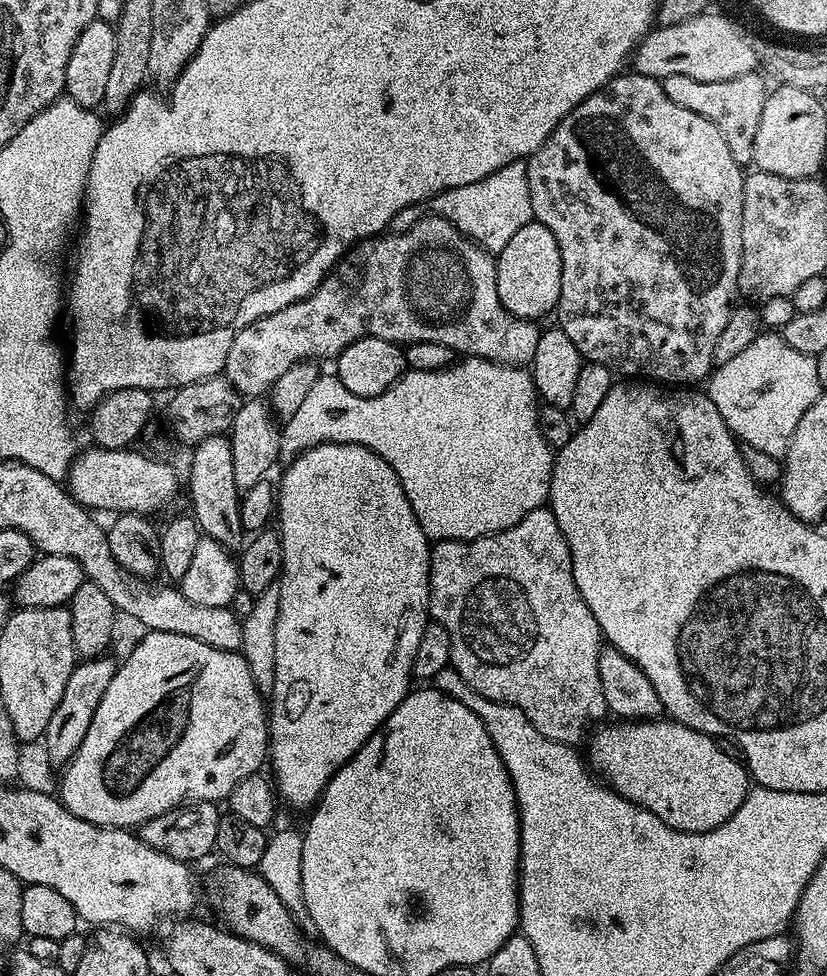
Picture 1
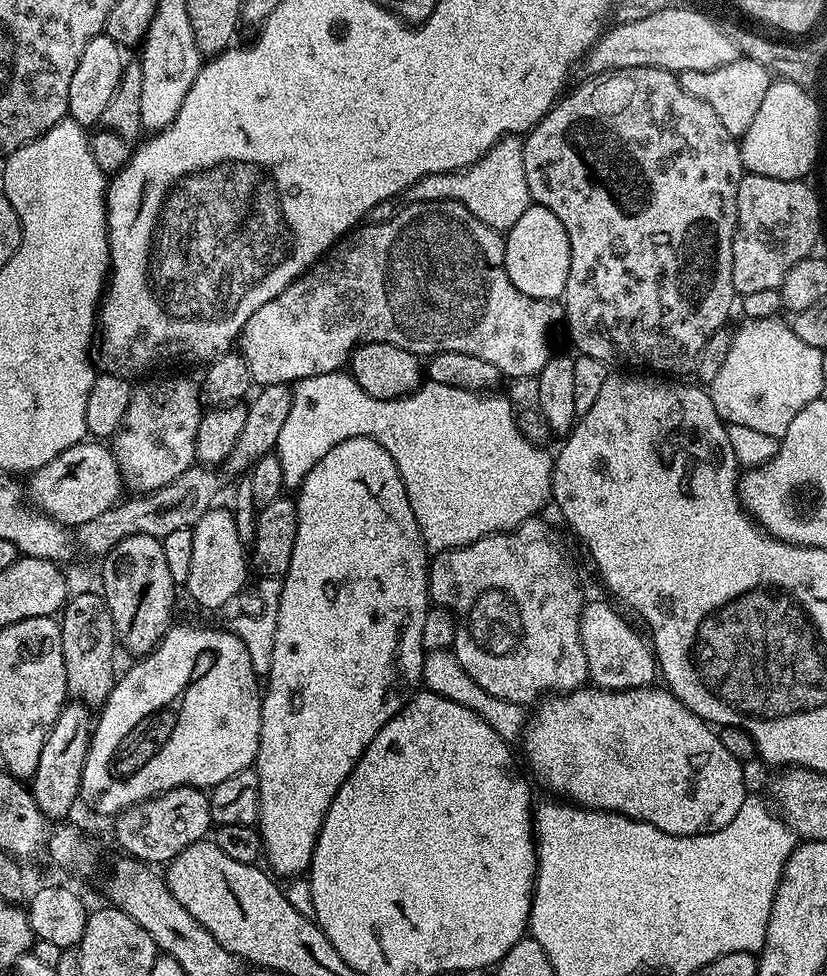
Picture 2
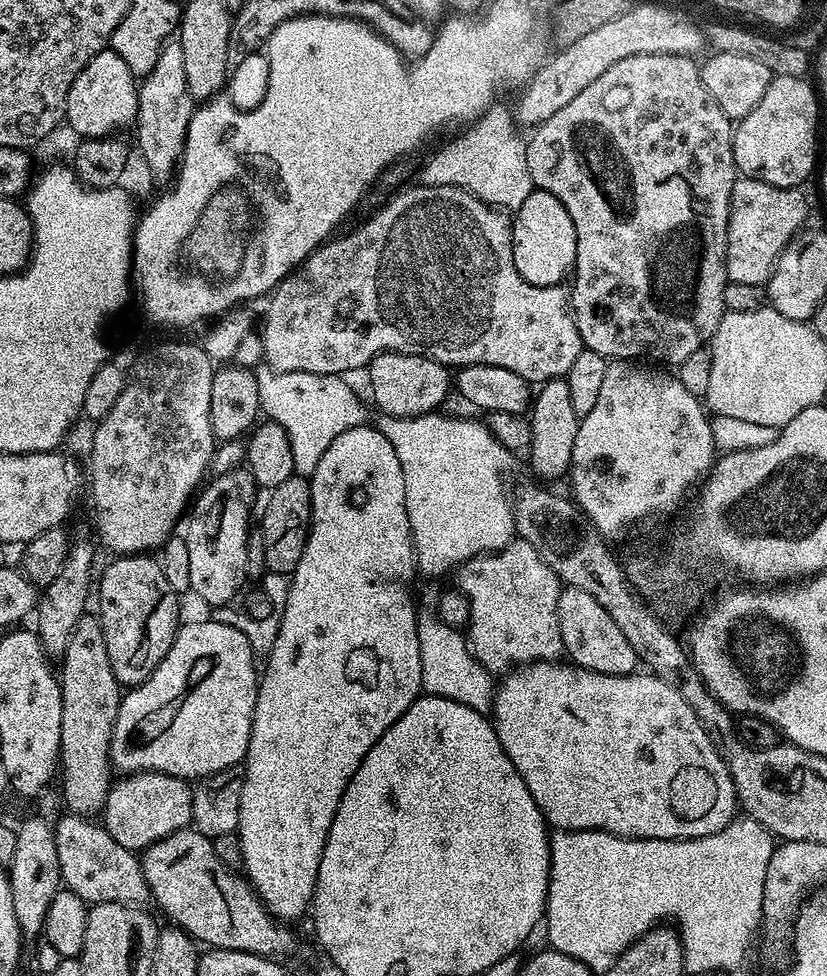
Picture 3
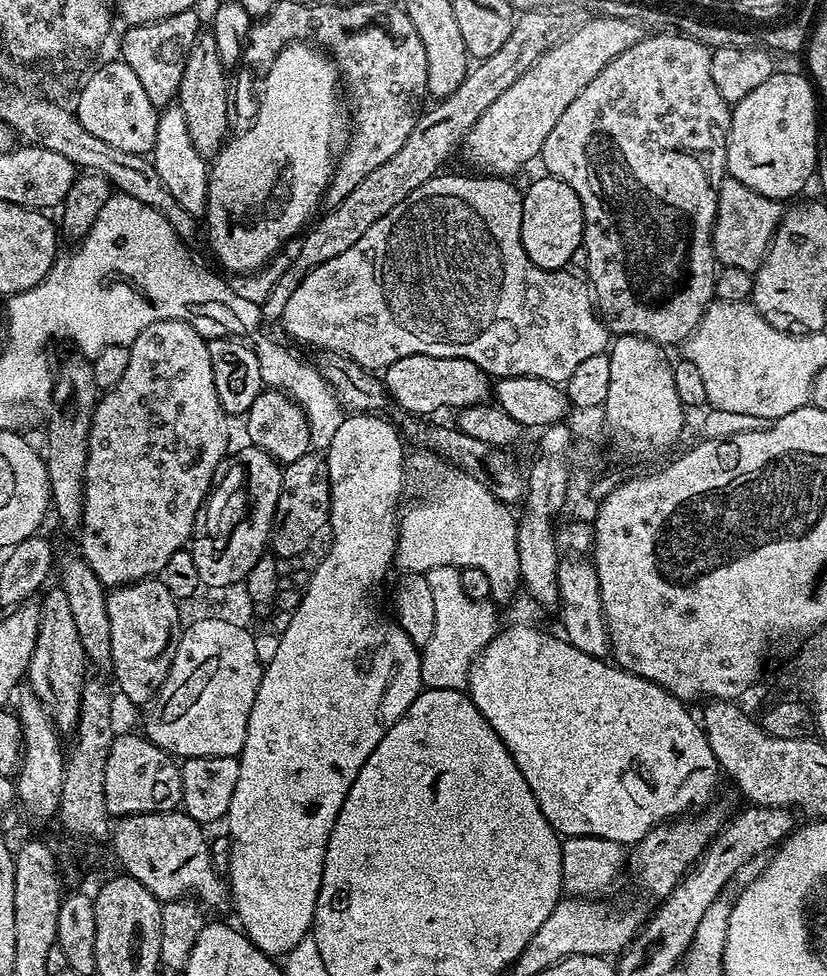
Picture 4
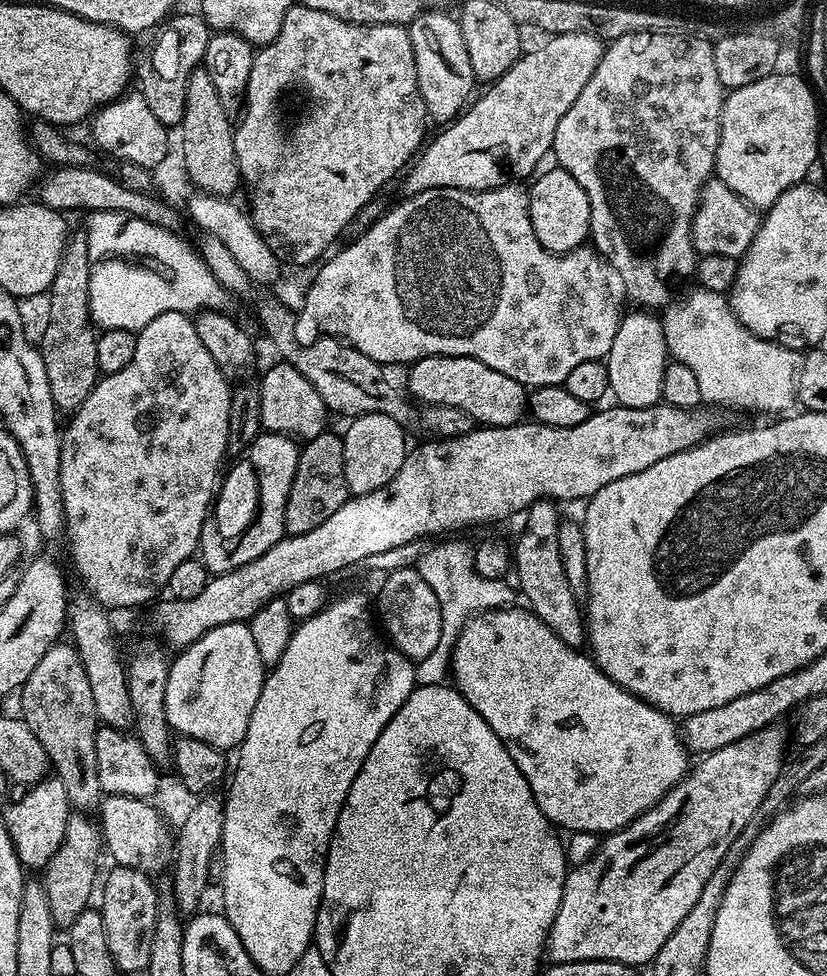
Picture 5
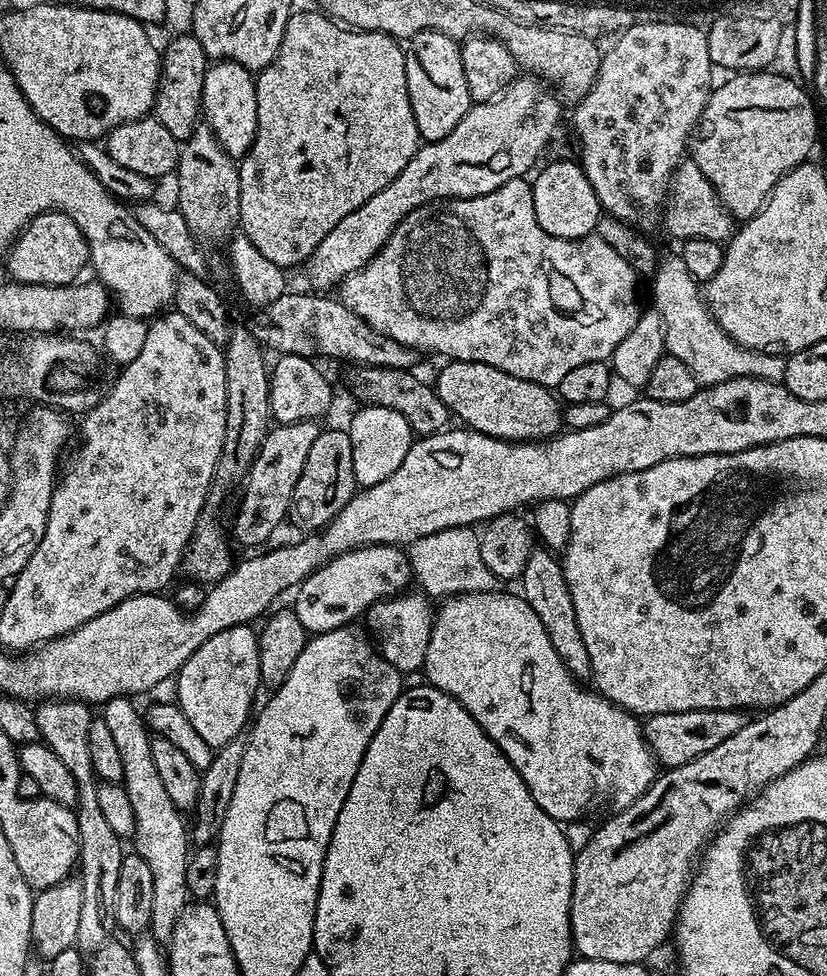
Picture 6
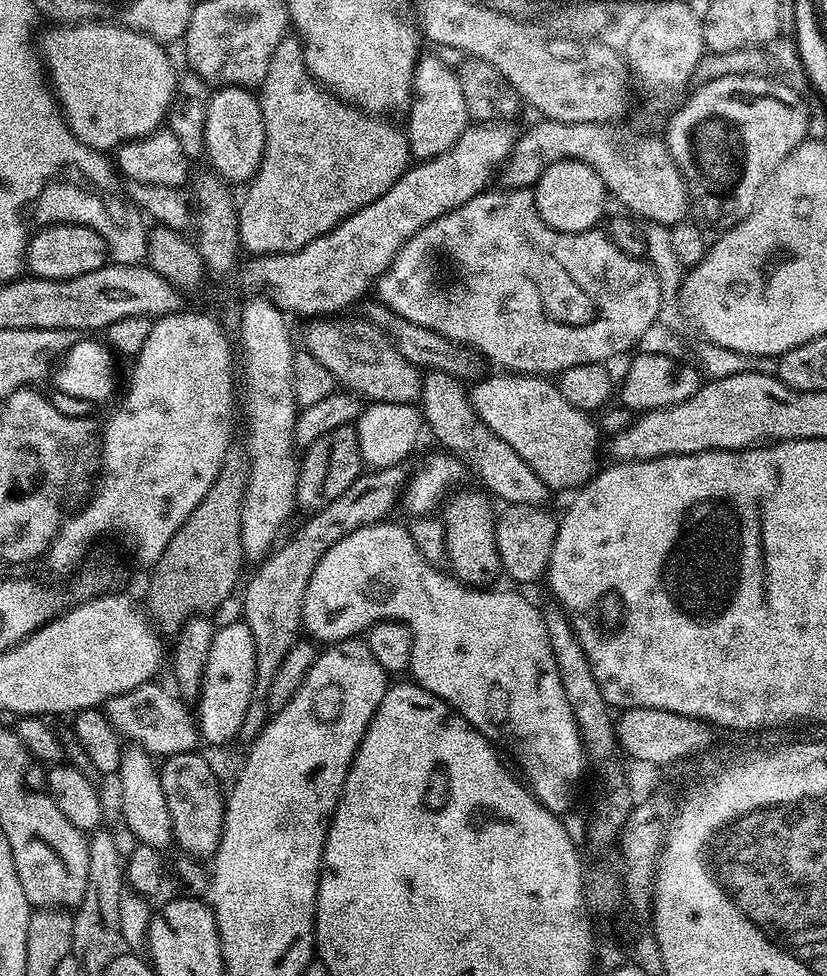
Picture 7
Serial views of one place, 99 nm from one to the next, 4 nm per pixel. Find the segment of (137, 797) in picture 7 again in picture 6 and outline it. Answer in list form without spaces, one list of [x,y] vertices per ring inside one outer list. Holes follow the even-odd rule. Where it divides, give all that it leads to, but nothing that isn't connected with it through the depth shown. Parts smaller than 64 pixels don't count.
[[[115,696],[112,700],[105,700],[102,705],[102,719],[106,722],[106,727],[110,730],[114,738],[114,747],[118,749],[119,756],[122,757],[122,781],[126,790],[126,798],[130,800],[130,810],[134,810],[134,822],[136,831],[135,855],[146,858],[146,866],[150,866],[150,879],[154,882],[154,898],[150,902],[150,922],[147,931],[159,942],[161,946],[167,945],[174,930],[174,922],[178,922],[178,914],[190,903],[188,887],[186,886],[186,862],[190,851],[190,828],[182,817],[181,809],[176,808],[170,796],[166,794],[166,789],[162,786],[162,777],[158,774],[158,769],[154,767],[154,754],[152,753],[153,737],[150,735],[143,717],[141,709],[136,709],[132,705],[133,701],[126,696]]]

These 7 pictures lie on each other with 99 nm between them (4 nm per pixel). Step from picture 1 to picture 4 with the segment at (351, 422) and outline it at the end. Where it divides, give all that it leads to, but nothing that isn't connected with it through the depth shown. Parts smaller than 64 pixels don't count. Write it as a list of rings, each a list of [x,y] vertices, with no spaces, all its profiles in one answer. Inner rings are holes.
[[[260,336],[254,340],[254,347],[258,354],[258,362],[262,370],[262,382],[269,389],[283,392],[285,396],[294,401],[306,414],[308,425],[310,426],[310,438],[312,448],[316,450],[326,450],[334,438],[338,426],[344,421],[346,415],[340,399],[337,398],[331,386],[326,382],[320,373],[319,367],[303,364],[290,349],[289,345],[275,344],[268,336]],[[416,450],[420,452],[411,453],[410,468],[417,472],[424,481],[421,482],[420,488],[424,491],[424,497],[409,510],[408,513],[401,515],[398,520],[398,531],[396,533],[396,558],[394,561],[395,567],[401,573],[406,572],[423,572],[427,574],[430,570],[435,568],[459,568],[461,570],[466,568],[481,568],[490,578],[490,586],[492,587],[492,596],[497,601],[508,600],[515,594],[516,588],[518,592],[518,585],[520,584],[520,563],[518,562],[518,542],[516,541],[516,526],[518,523],[517,517],[514,515],[513,509],[507,504],[501,504],[500,501],[494,498],[494,494],[490,494],[490,490],[486,490],[486,486],[482,486],[482,482],[478,482],[472,476],[468,476],[465,472],[460,471],[455,466],[449,466],[441,457],[427,451]]]

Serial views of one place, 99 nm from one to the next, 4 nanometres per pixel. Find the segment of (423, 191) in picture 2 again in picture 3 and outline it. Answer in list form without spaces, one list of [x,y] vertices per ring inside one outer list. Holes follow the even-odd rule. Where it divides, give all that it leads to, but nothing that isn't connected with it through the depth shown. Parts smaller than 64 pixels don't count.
[[[504,102],[487,108],[449,144],[444,144],[420,168],[419,183],[423,186],[454,186],[474,194],[482,202],[501,210],[515,210],[533,192],[530,166],[526,166],[525,133],[520,133],[514,112]]]

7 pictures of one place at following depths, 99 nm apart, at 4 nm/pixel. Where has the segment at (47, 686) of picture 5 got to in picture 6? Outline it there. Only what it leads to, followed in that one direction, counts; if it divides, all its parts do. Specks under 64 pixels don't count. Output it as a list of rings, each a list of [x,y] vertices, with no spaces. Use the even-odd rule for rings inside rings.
[[[48,698],[35,705],[36,721],[40,731],[40,740],[70,770],[76,783],[76,803],[74,811],[78,822],[79,861],[82,873],[79,880],[83,884],[81,919],[78,922],[75,947],[90,956],[105,944],[115,933],[116,919],[114,918],[115,891],[118,884],[119,867],[126,854],[123,839],[115,834],[107,825],[102,809],[98,803],[98,777],[94,770],[94,762],[90,762],[90,722],[94,712],[83,700],[61,700]]]

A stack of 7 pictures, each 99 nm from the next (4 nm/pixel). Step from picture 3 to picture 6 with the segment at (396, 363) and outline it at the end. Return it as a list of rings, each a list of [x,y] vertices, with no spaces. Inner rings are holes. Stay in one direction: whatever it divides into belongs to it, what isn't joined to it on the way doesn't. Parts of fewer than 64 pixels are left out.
[[[448,360],[445,368],[434,379],[438,398],[473,432],[481,432],[499,440],[513,442],[543,442],[562,428],[562,404],[549,389],[541,384],[526,382],[482,362]]]

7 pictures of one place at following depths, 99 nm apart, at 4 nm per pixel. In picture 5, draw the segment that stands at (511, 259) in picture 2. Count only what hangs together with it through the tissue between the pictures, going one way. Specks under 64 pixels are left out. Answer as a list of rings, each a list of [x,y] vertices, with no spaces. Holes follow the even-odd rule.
[[[552,166],[549,172],[543,172],[531,181],[533,184],[528,188],[530,222],[534,226],[534,234],[546,250],[573,252],[590,236],[590,198],[586,198],[586,190],[578,186],[576,179],[566,169]]]

